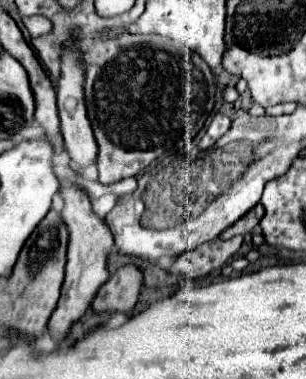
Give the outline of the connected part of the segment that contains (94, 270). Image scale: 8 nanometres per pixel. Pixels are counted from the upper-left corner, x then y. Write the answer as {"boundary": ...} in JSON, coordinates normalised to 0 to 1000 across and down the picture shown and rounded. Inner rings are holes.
{"boundary":[[[196,491],[196,517],[209,528],[203,575],[229,607],[229,639],[222,639],[222,691],[216,691],[216,739],[203,749],[203,781],[157,850],[176,897],[203,897],[222,881],[229,860],[275,834],[281,813],[294,813],[294,797],[314,781],[320,760],[359,734],[353,665],[373,644],[359,602],[346,602],[346,586],[301,554],[301,533],[268,496]]]}

